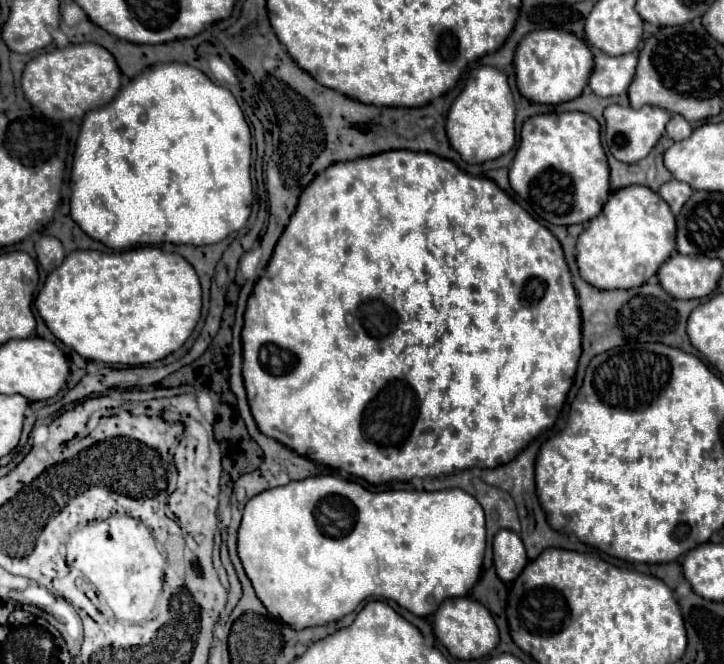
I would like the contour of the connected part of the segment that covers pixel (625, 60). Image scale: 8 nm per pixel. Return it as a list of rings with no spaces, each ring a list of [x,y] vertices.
[[[596,52],[594,58],[594,72],[590,76],[590,88],[598,96],[618,96],[624,94],[634,78],[638,54],[624,54],[624,56],[608,56]]]

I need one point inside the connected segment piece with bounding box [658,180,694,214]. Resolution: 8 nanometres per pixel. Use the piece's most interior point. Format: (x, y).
(675, 192)

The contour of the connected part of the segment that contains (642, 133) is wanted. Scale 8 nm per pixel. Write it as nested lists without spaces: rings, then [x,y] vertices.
[[[612,104],[604,110],[606,118],[606,144],[612,156],[620,162],[638,162],[648,156],[648,152],[654,148],[654,144],[664,136],[664,128],[670,122],[670,112],[658,106],[644,106],[644,108],[624,108],[618,104]]]

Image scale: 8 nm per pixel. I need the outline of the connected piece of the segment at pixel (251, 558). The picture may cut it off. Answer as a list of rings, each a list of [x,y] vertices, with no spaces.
[[[312,476],[308,480],[298,480],[280,488],[270,488],[254,498],[248,500],[244,508],[244,518],[238,530],[238,557],[242,560],[242,566],[246,570],[246,576],[250,578],[256,596],[260,602],[266,606],[266,610],[276,618],[294,630],[302,630],[308,626],[322,626],[328,622],[336,622],[356,610],[360,602],[364,602],[370,596],[386,598],[398,602],[402,608],[410,610],[416,616],[432,616],[436,608],[446,600],[446,598],[456,598],[456,596],[466,596],[472,586],[476,584],[480,570],[482,570],[482,560],[486,547],[486,522],[484,510],[480,502],[470,496],[468,492],[460,488],[450,488],[450,490],[438,490],[438,492],[418,492],[418,490],[384,490],[384,492],[370,492],[362,484],[352,482],[352,480],[340,480],[334,476]]]

